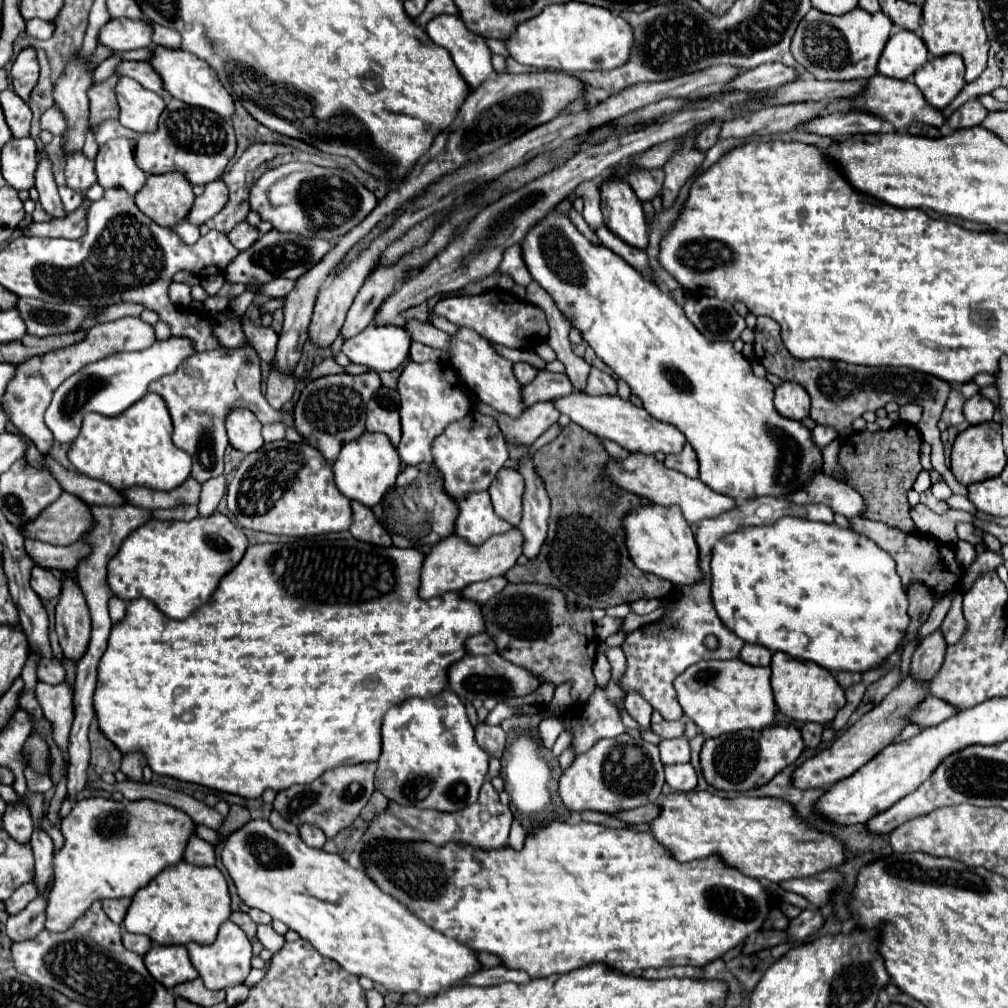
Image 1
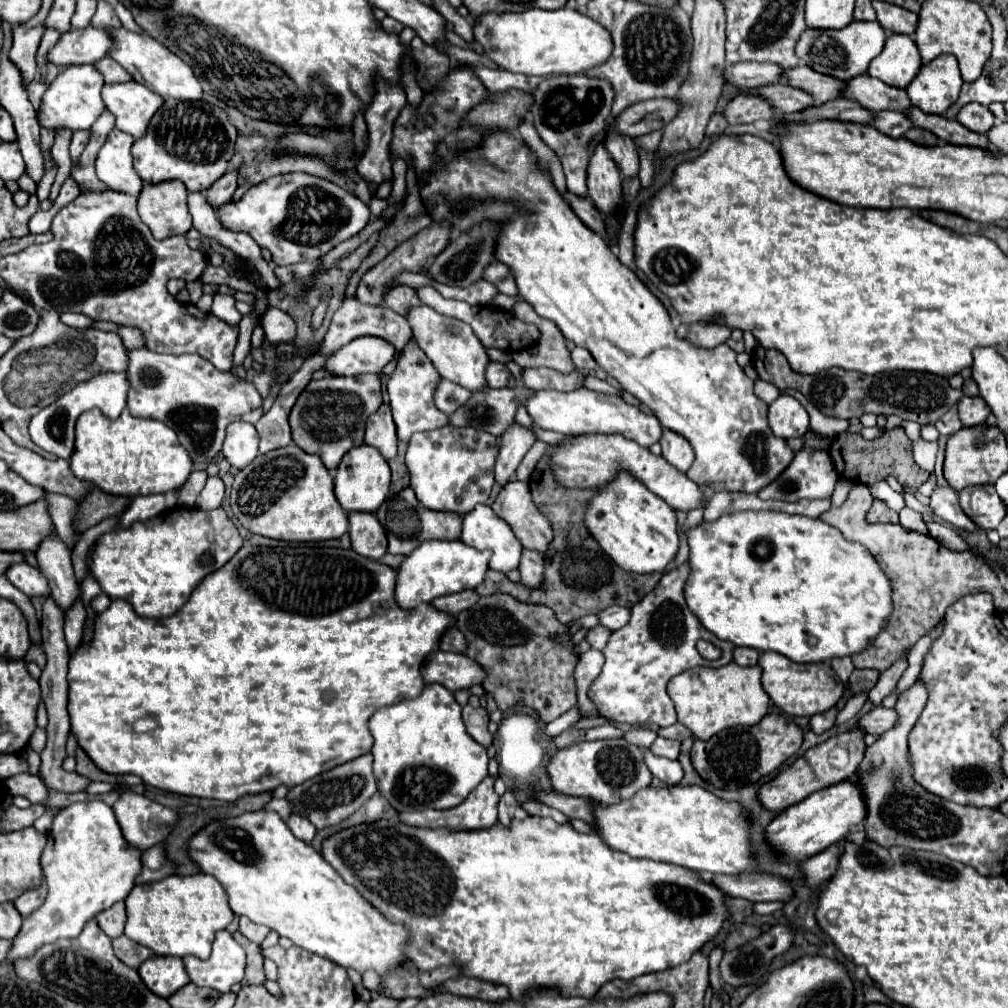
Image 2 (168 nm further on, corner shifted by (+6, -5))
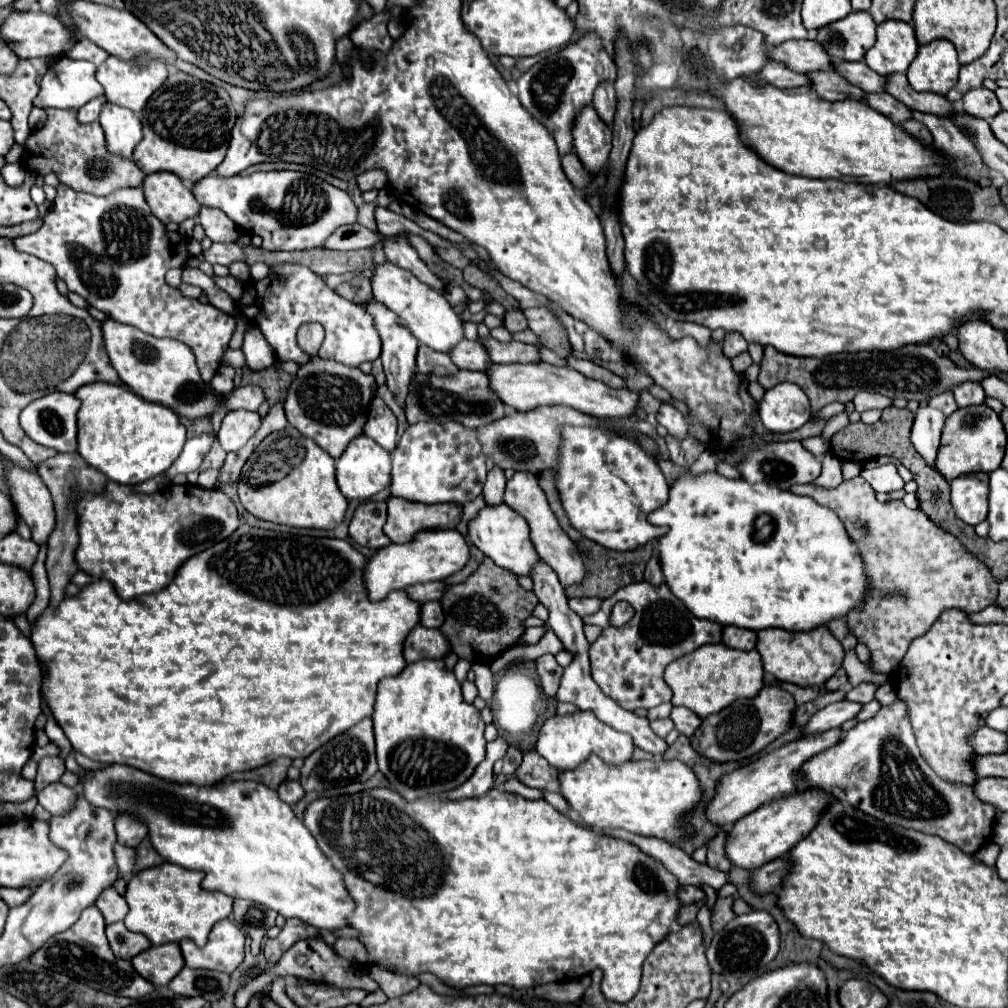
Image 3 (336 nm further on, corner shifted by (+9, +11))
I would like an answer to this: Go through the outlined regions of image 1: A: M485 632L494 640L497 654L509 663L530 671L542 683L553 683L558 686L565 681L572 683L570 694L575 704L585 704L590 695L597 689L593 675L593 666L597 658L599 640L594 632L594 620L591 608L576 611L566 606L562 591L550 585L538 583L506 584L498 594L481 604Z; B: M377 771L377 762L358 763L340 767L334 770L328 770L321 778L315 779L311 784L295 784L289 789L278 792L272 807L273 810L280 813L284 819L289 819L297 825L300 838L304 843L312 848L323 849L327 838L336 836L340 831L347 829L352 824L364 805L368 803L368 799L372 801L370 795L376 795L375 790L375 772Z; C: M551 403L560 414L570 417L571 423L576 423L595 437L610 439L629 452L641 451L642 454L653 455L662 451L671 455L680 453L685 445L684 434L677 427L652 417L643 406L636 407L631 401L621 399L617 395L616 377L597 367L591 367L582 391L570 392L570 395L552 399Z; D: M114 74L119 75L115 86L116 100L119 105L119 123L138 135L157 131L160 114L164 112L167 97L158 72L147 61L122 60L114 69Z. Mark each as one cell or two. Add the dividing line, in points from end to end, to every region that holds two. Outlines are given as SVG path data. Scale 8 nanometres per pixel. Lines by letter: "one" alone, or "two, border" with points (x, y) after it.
A: one
B: two, border (298, 826), (302, 822), (314, 824), (325, 834), (326, 838)
C: two, border (582, 392), (589, 394), (616, 394)
D: two, border (119, 76), (129, 76), (150, 91), (157, 92), (165, 98)

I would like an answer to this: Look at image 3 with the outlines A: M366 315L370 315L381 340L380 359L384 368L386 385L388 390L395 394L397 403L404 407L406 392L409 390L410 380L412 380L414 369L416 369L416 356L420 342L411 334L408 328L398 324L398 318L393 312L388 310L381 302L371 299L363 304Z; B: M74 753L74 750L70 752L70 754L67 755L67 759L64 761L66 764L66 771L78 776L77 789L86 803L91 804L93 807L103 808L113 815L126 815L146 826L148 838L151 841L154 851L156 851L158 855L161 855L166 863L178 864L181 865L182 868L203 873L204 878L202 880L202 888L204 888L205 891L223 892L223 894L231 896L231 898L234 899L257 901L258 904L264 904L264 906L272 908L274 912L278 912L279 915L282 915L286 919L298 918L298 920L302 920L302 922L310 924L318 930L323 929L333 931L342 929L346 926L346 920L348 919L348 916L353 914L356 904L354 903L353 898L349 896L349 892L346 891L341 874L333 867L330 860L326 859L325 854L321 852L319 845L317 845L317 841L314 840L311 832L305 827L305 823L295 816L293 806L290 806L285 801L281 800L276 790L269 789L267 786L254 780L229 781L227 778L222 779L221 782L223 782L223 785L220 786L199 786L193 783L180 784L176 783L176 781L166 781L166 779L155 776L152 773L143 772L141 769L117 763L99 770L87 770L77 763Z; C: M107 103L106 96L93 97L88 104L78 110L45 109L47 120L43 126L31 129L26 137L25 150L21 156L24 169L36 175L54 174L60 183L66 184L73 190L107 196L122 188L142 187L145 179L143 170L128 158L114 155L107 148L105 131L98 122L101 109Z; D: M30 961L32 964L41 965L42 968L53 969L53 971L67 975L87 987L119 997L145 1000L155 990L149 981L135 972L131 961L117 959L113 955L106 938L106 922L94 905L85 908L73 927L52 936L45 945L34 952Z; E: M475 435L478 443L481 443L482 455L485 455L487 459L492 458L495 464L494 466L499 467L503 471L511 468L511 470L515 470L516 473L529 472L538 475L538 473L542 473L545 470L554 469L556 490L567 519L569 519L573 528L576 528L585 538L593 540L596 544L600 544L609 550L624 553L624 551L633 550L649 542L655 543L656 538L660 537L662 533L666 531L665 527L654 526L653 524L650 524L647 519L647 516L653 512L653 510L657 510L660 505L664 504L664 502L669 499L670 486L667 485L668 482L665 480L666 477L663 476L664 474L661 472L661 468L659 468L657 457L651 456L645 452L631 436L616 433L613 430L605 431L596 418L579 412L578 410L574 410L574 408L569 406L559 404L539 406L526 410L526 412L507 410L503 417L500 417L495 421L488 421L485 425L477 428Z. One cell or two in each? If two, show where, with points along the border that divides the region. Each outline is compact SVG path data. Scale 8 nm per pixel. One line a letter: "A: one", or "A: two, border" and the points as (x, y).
A: one
B: one
C: two, border (78, 110), (76, 116), (82, 122), (97, 121)
D: one
E: two, border (600, 426), (563, 424), (559, 428), (560, 442), (554, 469)

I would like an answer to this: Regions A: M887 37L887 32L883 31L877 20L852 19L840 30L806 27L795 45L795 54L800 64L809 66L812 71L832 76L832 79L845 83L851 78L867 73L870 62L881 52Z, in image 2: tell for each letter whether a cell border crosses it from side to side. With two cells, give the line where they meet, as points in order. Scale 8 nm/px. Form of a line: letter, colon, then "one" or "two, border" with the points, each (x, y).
A: one

